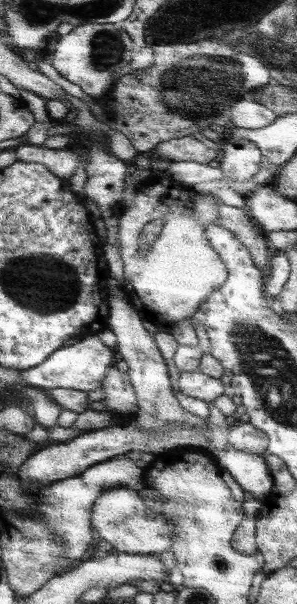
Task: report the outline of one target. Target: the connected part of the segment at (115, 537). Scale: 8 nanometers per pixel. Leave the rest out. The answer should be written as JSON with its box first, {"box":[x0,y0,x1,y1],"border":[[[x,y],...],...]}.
{"box":[91,485,175,555],"border":[[[125,485],[111,487],[96,499],[91,524],[97,538],[107,541],[118,552],[129,555],[164,554],[171,548],[175,536],[175,525],[160,512],[158,505],[150,510],[138,491]]]}

